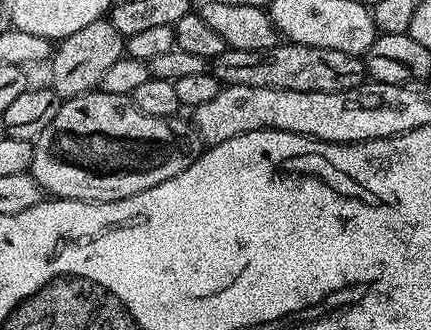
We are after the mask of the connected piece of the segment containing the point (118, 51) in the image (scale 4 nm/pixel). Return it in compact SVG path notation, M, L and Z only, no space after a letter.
M109 17L92 20L92 24L80 28L80 32L72 32L72 36L61 39L49 59L49 89L57 92L59 99L75 98L81 94L89 94L101 87L104 72L116 64L116 60L124 57L124 39L116 28L112 28Z

